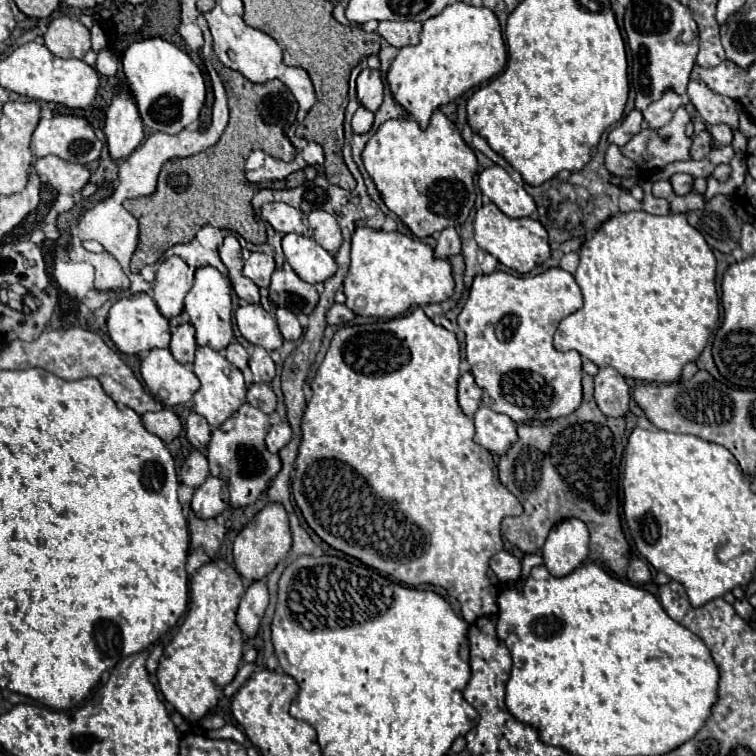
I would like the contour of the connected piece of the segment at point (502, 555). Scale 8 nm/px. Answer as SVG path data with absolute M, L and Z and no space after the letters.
M502 550L502 552L498 552L498 554L492 556L490 568L496 572L496 576L498 576L500 582L518 580L520 578L520 570L522 570L520 560L514 554L506 552L506 550Z

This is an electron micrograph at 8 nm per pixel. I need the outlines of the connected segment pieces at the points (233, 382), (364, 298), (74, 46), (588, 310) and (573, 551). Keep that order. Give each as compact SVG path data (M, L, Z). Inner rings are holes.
M204 346L196 350L194 360L194 374L200 380L200 390L194 394L194 412L204 416L212 428L220 426L224 420L228 420L244 402L246 402L246 384L242 378L242 372L236 370L220 352ZM224 370L230 370L230 378L224 374Z
M356 228L352 234L352 264L344 278L346 306L360 316L396 318L410 306L444 302L452 296L454 280L446 260L434 258L428 244L400 232Z
M68 16L54 18L44 34L44 44L58 58L84 58L90 50L90 32L82 22Z
M644 210L616 214L596 230L580 248L580 264L574 278L584 294L584 306L566 316L554 334L554 348L576 350L594 364L612 366L624 378L668 384L680 378L686 362L694 362L720 320L718 294L714 286L716 258L702 234L692 228L686 214L654 216Z
M566 518L552 526L542 558L552 576L566 576L588 556L588 528L578 518Z

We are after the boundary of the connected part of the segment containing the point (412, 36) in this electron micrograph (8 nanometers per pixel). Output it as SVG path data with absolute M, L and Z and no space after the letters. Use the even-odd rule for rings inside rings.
M382 20L378 23L378 34L388 44L392 44L396 48L404 48L404 46L418 42L420 28L422 28L420 22L414 22L414 20L400 20L400 22L398 20Z

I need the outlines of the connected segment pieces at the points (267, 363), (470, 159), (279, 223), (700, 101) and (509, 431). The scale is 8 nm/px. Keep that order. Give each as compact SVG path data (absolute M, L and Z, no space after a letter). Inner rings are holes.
M254 346L248 366L253 374L254 382L272 382L274 378L274 362L270 354L262 346Z
M440 110L432 114L426 130L420 130L410 118L384 122L368 140L362 162L388 210L418 238L428 238L448 226L464 224L474 208L476 192L472 176L478 168L476 154Z
M284 202L264 204L262 206L262 218L268 220L272 224L272 228L280 234L296 232L300 236L310 236L310 230L308 230L302 214Z
M690 80L688 98L694 104L700 120L704 120L706 124L728 124L734 132L732 148L738 154L746 152L748 138L742 134L742 130L738 126L740 112L736 110L736 102L732 98L714 94L712 90L708 90L708 86L704 82L698 82L698 80Z
M480 406L474 412L472 420L476 426L474 442L480 444L482 448L490 450L496 456L504 454L510 448L510 444L518 438L516 424L506 414L496 414L494 410L490 410L486 406Z

